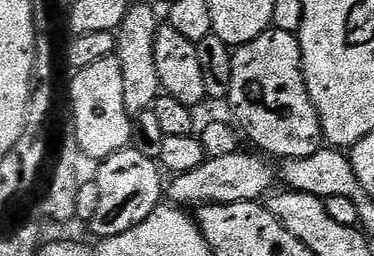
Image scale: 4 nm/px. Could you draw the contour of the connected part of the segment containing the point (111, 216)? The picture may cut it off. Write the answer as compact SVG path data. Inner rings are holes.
M133 147L116 151L97 166L98 190L100 203L96 203L96 215L88 222L88 229L101 239L112 235L124 235L124 231L132 231L136 223L144 223L156 207L164 201L163 170L157 160L148 155L140 155Z

